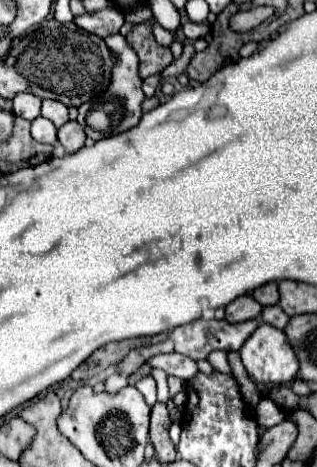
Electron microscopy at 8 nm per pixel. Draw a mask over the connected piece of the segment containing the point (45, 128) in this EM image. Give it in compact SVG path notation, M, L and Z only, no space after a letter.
M38 116L34 122L32 122L32 138L36 142L42 142L42 144L56 144L56 126L44 118L44 116Z

